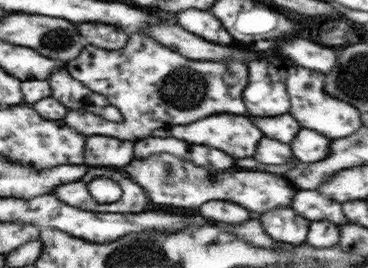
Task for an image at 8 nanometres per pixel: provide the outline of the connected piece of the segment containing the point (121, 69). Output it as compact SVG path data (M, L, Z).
M132 34L128 44L124 44L118 50L106 50L94 45L87 45L84 51L64 64L67 71L79 80L86 88L106 96L110 105L116 106L122 115L119 123L107 121L89 111L74 111L66 116L78 132L86 132L88 136L100 134L100 136L112 136L120 140L142 140L152 136L154 130L169 130L180 124L190 124L196 120L202 120L212 114L246 114L246 106L242 102L242 92L248 84L248 70L242 62L200 62L200 60L188 60L182 54L170 50L170 48L156 42L154 38L146 34Z

